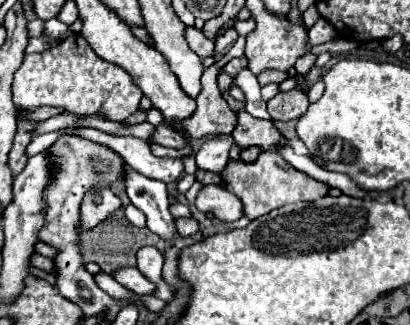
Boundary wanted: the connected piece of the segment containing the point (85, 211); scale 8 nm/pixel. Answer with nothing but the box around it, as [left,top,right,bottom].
[81,188,121,230]

